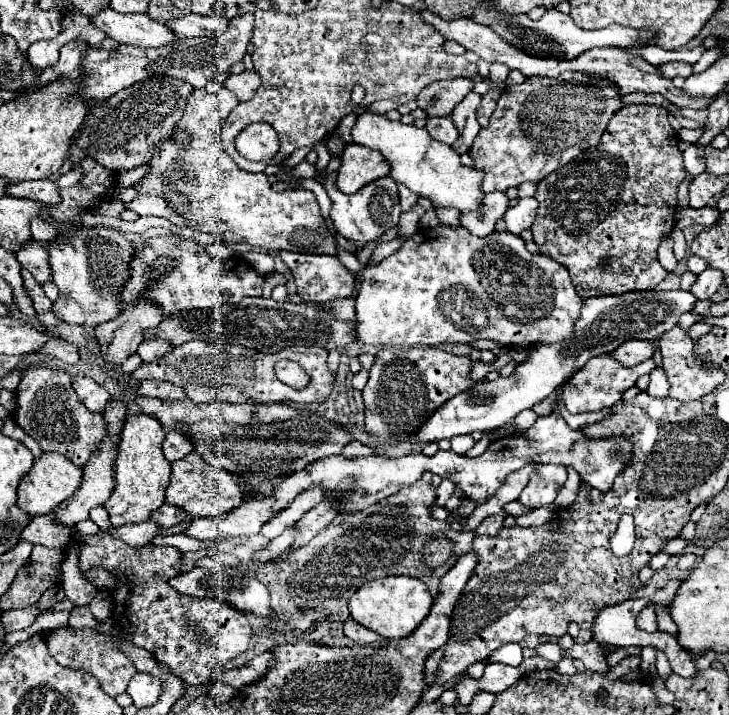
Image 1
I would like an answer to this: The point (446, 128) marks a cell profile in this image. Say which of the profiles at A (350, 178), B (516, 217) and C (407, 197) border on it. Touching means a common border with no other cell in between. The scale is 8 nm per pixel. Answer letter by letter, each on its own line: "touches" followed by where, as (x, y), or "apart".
A: apart
B: apart
C: apart

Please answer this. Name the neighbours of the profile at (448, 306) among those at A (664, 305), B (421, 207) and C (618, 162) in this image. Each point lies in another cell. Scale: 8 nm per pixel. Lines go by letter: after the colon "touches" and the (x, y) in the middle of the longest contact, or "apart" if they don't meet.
A: touches (564, 338)
B: touches (412, 234)
C: touches (567, 272)

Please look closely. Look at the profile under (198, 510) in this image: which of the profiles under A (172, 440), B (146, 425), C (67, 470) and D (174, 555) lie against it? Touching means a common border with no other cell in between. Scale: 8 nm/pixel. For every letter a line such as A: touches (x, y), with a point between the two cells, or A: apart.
A: touches (182, 456)
B: touches (168, 482)
C: apart
D: apart

